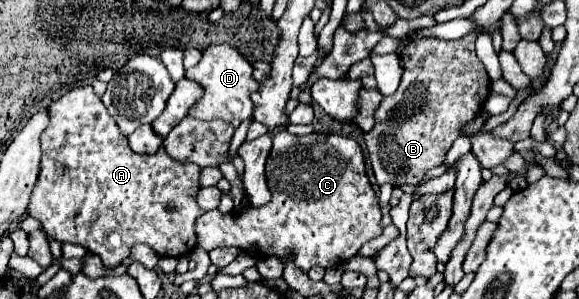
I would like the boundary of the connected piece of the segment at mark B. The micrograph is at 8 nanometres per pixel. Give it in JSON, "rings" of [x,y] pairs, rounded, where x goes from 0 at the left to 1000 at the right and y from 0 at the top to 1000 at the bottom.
{"rings":[[[805,114],[788,140],[725,127],[725,134],[712,134],[698,161],[694,274],[677,321],[667,321],[656,341],[646,381],[649,415],[639,441],[629,448],[653,622],[663,622],[670,609],[677,622],[725,615],[743,562],[767,548],[770,508],[781,495],[784,468],[801,448],[801,421],[836,368],[836,341],[846,321],[846,261],[836,214],[822,187],[819,140],[822,140],[822,120]]]}

